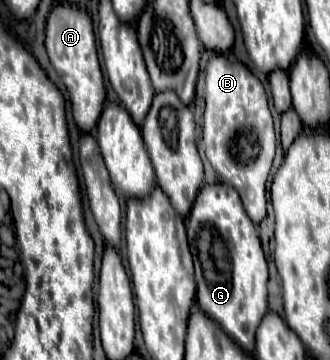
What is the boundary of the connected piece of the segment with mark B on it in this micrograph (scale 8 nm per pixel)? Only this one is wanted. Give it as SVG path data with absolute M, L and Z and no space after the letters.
M216 54L206 66L204 98L202 144L206 158L218 172L220 180L236 188L248 216L258 224L267 214L266 184L277 147L266 92L260 80L244 64Z

